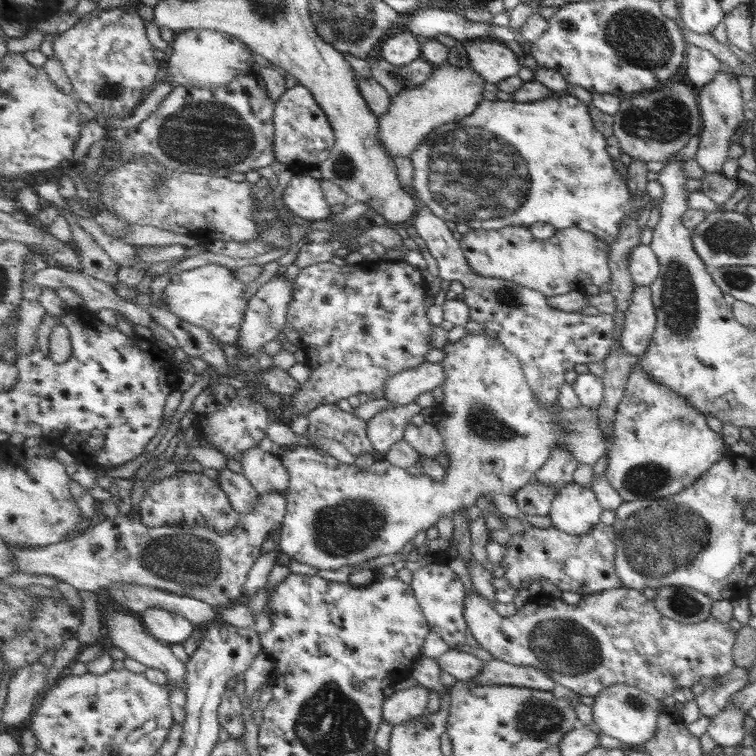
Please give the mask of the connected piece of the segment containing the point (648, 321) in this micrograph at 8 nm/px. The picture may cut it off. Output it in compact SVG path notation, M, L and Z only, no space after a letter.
M638 286L626 313L622 345L628 354L642 357L653 343L659 323L651 288Z

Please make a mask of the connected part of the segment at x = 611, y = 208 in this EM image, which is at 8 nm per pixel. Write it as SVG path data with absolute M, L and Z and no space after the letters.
M569 92L560 94L556 98L550 98L550 100L536 100L528 103L515 100L511 102L484 100L473 116L468 116L460 122L443 124L443 126L432 132L423 146L413 154L412 160L416 168L415 191L422 203L428 205L441 219L464 223L474 229L500 230L512 225L529 227L536 224L536 222L547 222L557 230L574 227L583 228L586 232L599 236L612 247L616 240L619 239L623 222L628 217L640 213L644 206L648 206L648 202L654 201L648 193L643 198L633 196L625 171L622 170L618 162L612 160L612 156L608 152L606 136L594 126L590 108L577 96L571 95Z

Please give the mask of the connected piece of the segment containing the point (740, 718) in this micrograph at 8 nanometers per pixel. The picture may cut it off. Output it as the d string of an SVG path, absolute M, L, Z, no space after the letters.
M726 705L715 717L711 718L707 733L718 746L736 746L742 742L746 732L744 717L747 714L736 705Z

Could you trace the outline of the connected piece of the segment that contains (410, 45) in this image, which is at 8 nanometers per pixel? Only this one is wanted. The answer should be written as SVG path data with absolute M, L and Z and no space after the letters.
M410 30L392 35L382 46L381 58L398 67L406 67L423 57L423 40Z

